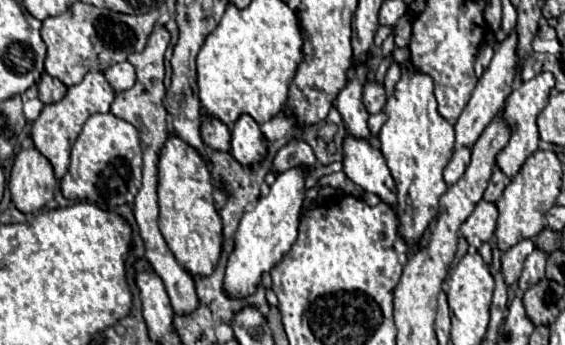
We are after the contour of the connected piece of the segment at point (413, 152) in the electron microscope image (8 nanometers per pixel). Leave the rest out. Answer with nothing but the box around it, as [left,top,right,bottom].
[379,61,455,255]

